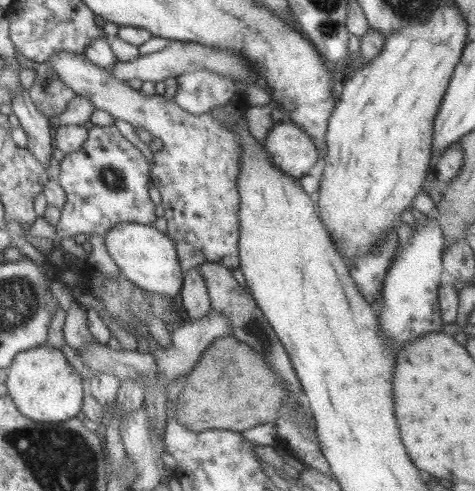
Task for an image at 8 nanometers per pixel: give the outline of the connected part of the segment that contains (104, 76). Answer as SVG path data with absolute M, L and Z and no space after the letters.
M67 51L53 53L47 64L53 74L77 96L87 97L95 109L107 112L113 119L129 123L133 128L141 127L154 138L161 139L162 155L155 156L150 165L150 181L161 195L160 205L163 206L165 218L165 234L177 243L187 243L202 253L205 262L213 262L228 270L238 268L238 237L239 224L237 219L239 198L235 181L239 175L237 133L229 131L222 123L209 113L193 116L179 108L173 99L165 100L163 95L143 97L139 90L129 88L127 82L119 81L106 69L96 67L84 59L83 55L73 55Z

